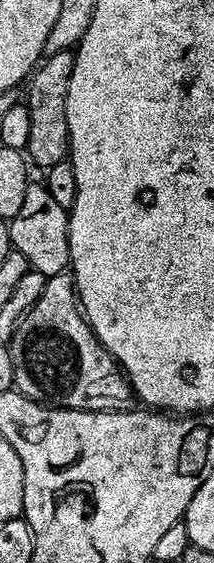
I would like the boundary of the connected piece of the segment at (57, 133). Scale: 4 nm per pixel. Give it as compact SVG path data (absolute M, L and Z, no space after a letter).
M70 50L46 56L31 73L27 83L25 106L29 113L29 141L25 151L30 162L40 169L57 165L57 161L68 158L71 138L69 121L65 117L65 101L69 93L69 77L75 64L74 54Z

